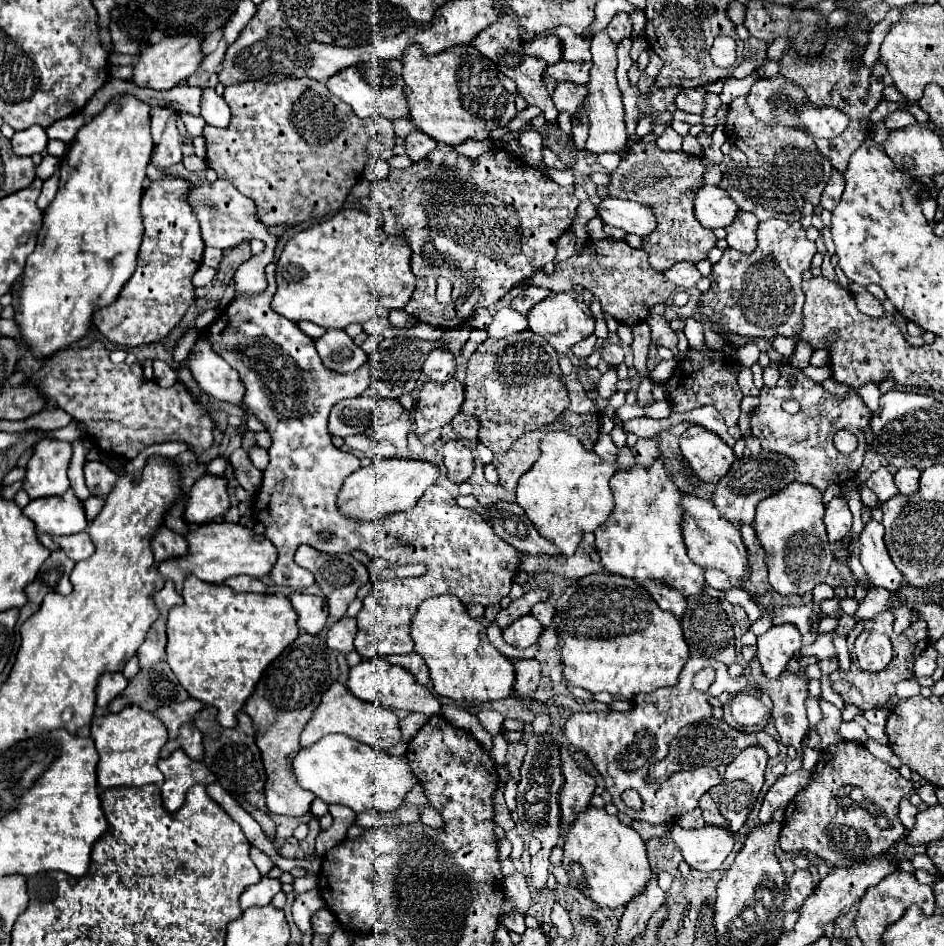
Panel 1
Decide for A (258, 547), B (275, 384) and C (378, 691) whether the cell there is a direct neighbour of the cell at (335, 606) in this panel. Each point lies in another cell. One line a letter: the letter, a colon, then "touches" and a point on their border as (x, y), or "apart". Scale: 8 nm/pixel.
A: apart
B: touches (320, 550)
C: apart

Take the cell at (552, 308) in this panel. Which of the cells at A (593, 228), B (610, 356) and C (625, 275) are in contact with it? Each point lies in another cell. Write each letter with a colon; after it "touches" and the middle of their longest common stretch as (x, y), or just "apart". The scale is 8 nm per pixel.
A: apart
B: apart
C: touches (562, 291)

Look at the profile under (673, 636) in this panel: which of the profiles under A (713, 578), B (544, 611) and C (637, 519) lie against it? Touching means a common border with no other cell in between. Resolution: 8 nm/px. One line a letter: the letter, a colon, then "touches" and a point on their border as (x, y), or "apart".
A: apart
B: touches (553, 615)
C: touches (624, 576)

